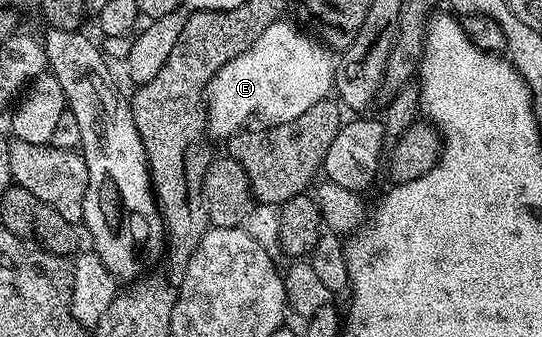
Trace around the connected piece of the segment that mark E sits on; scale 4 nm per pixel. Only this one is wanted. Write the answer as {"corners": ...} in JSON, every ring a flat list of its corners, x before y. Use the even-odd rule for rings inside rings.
{"corners":[[287,20,273,22,240,56,236,56,206,89,206,125,211,139,229,140,253,114,271,123,287,122,331,93,336,58,321,41,309,38]]}

